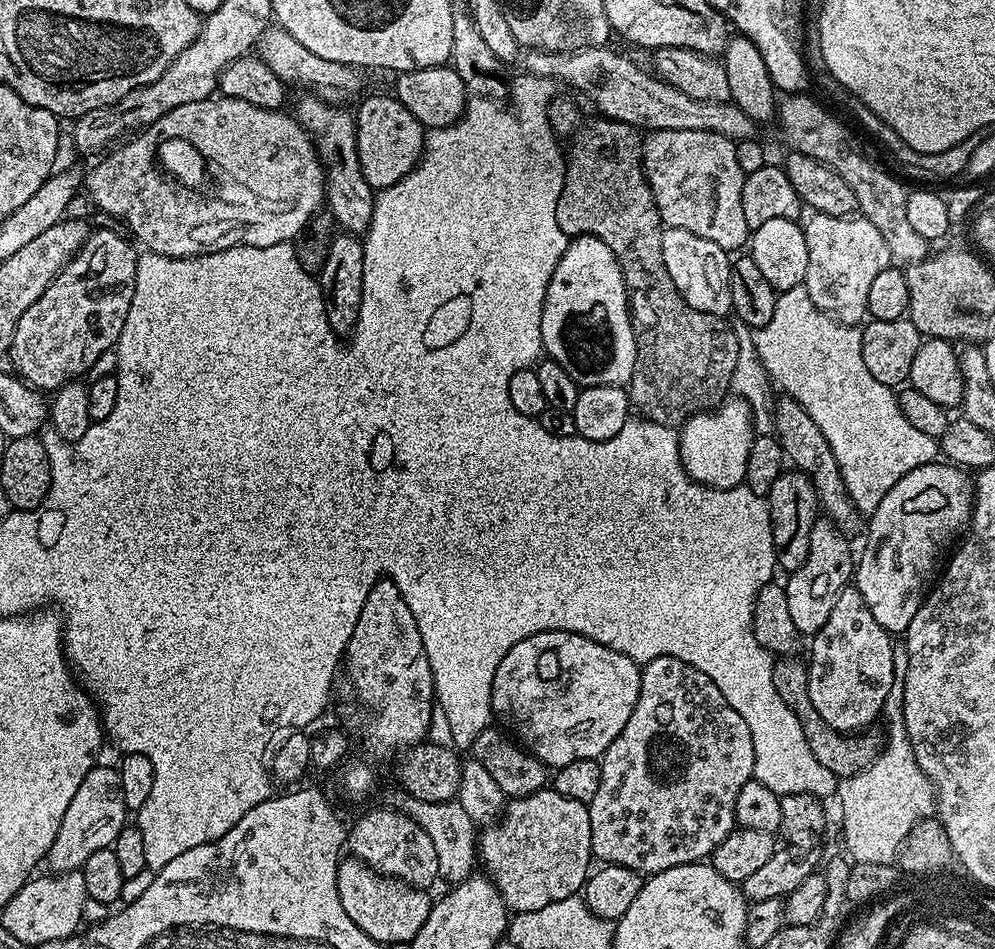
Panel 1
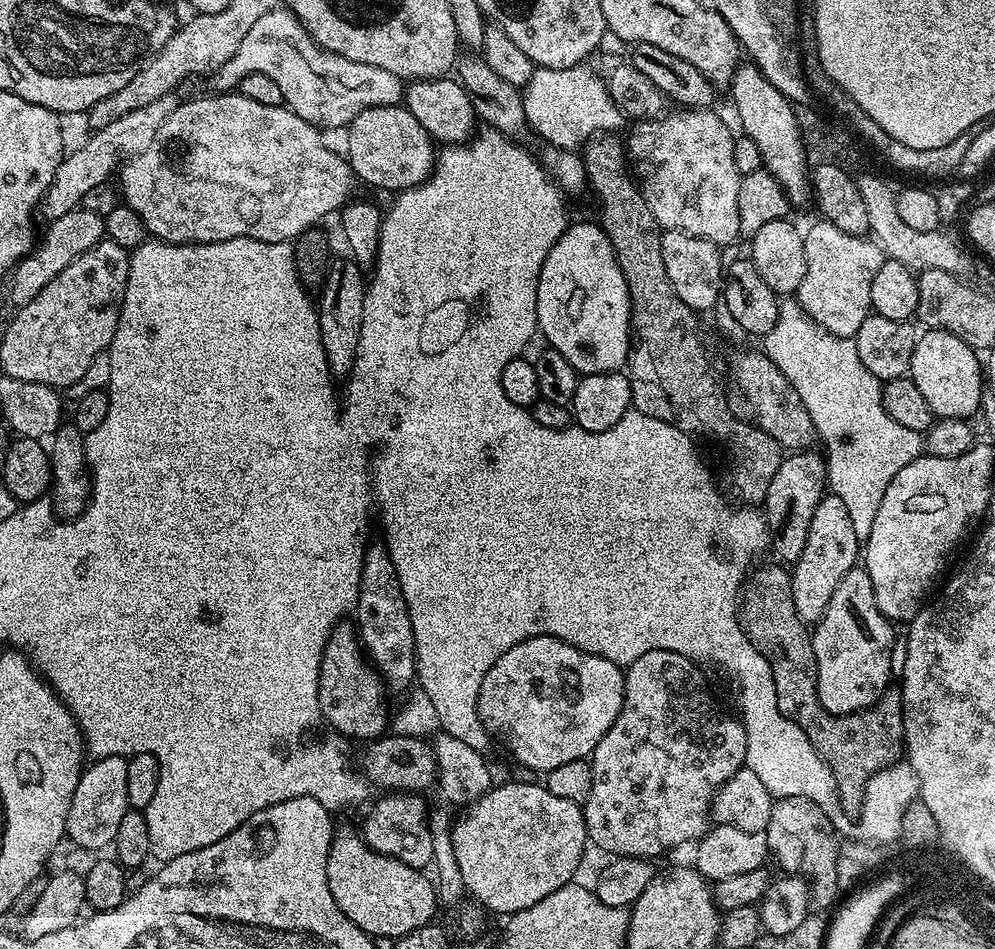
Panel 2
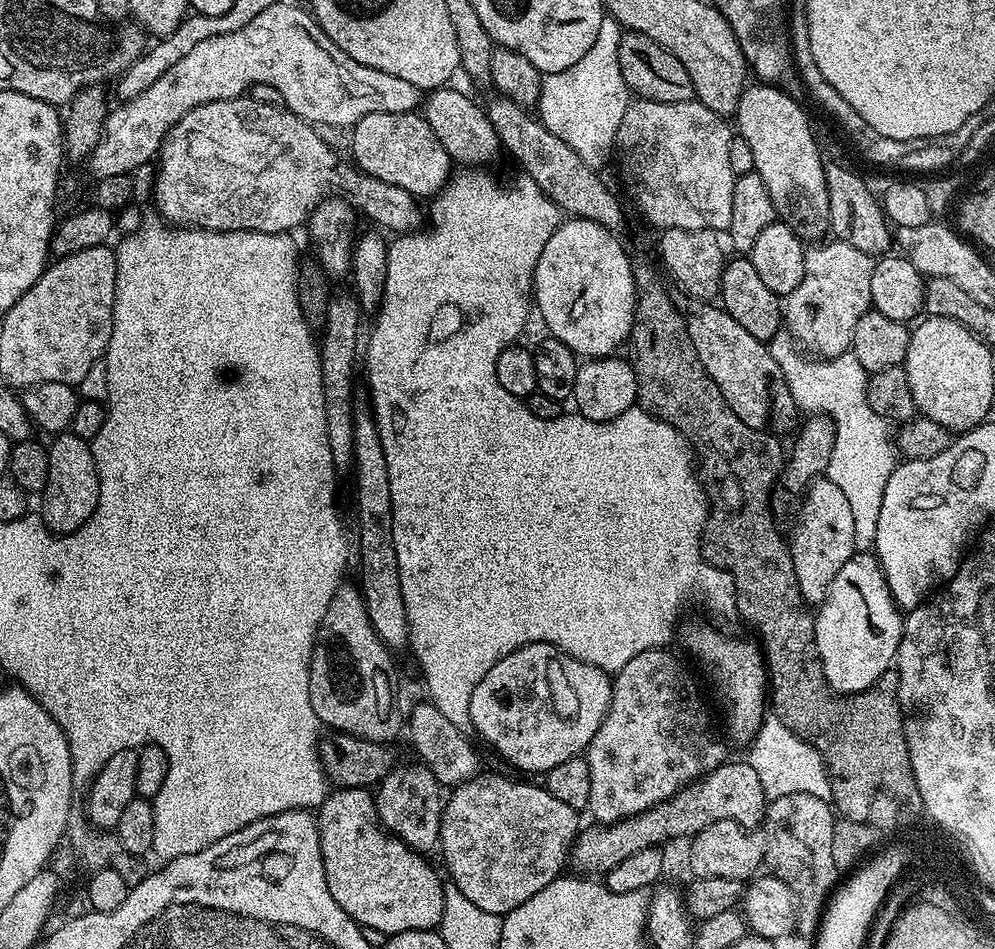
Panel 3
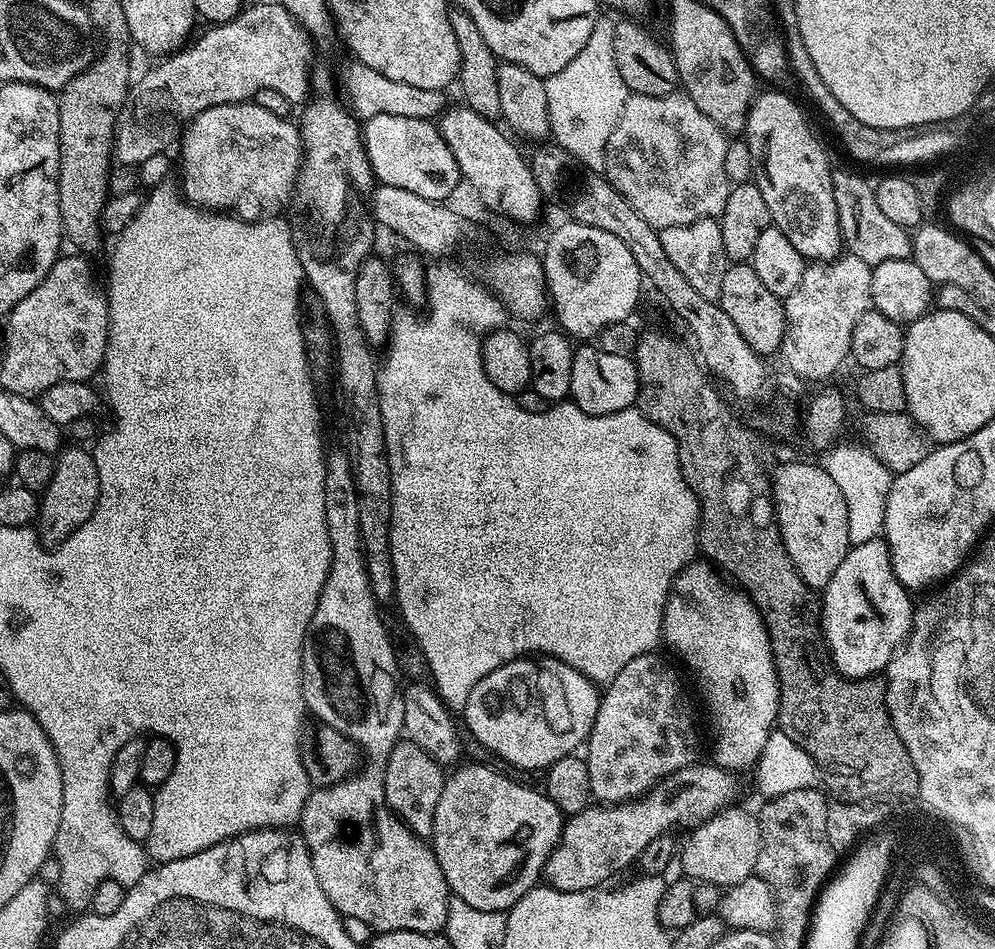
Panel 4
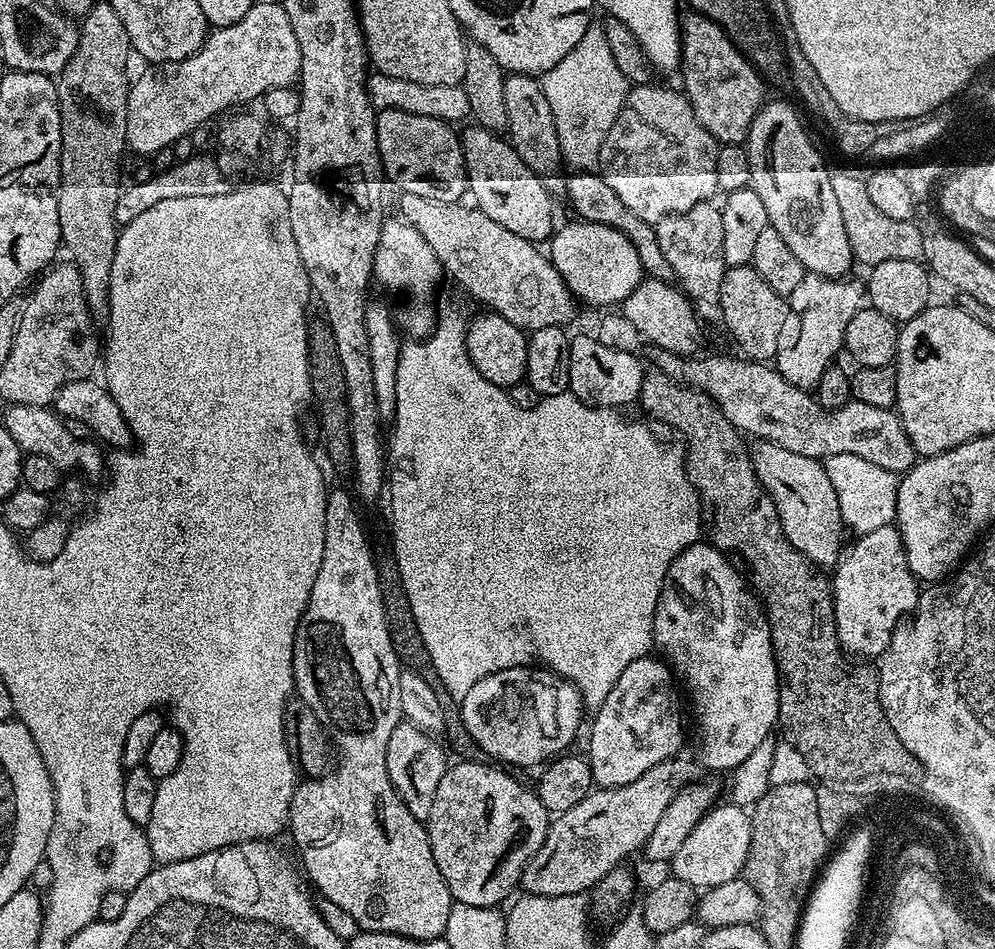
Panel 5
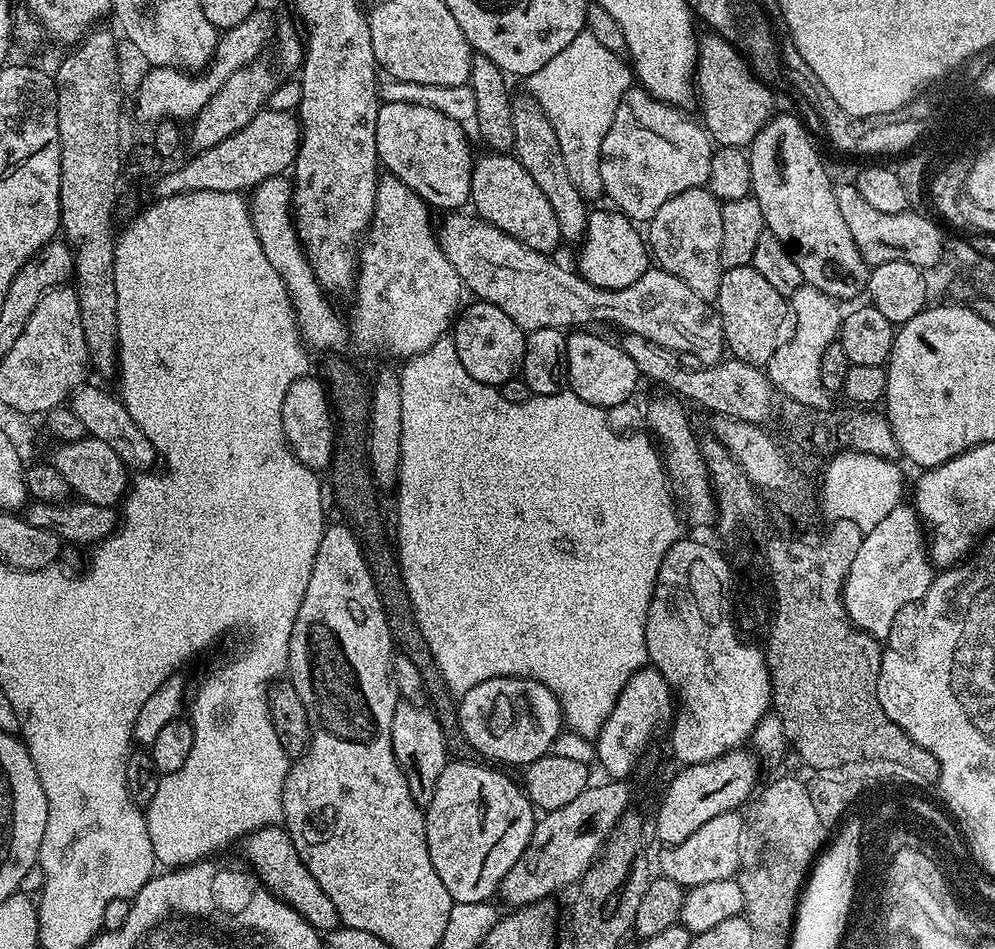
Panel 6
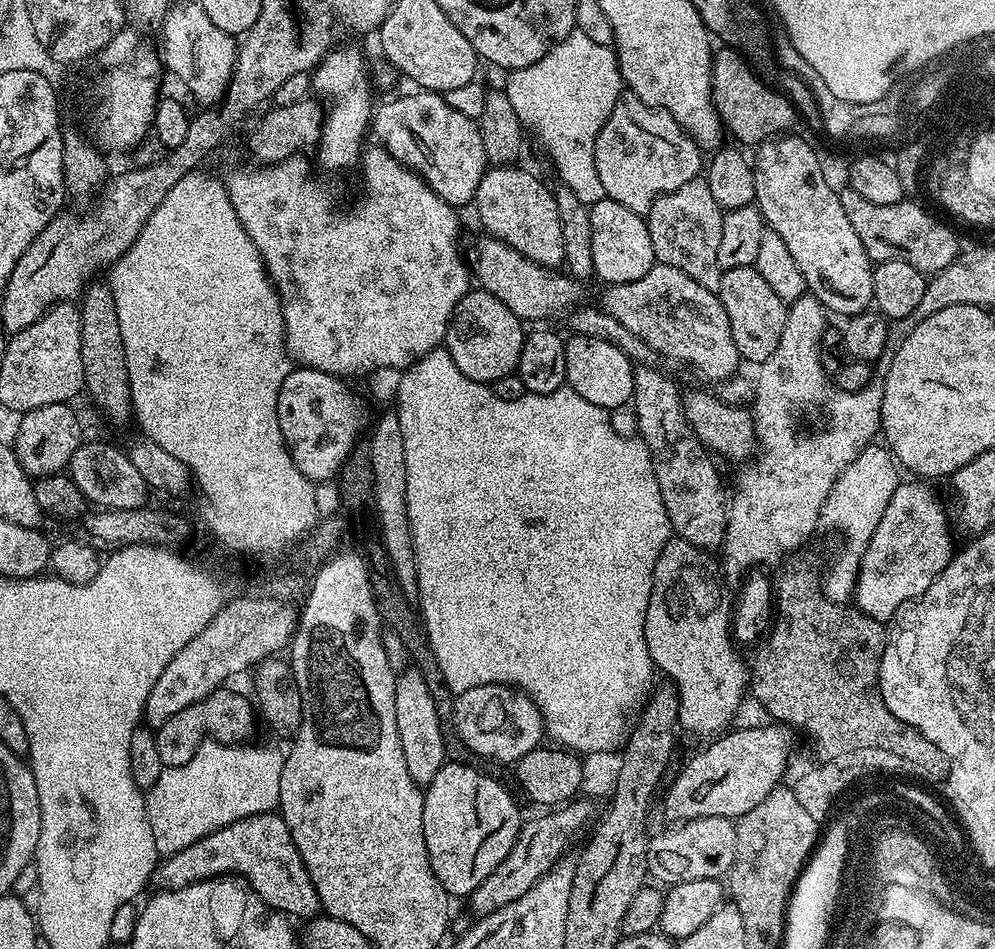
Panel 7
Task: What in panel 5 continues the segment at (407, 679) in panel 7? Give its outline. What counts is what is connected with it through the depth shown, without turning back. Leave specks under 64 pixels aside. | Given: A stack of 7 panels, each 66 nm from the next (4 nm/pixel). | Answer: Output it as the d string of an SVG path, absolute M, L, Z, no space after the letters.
M401 722L394 734L390 734L390 742L386 742L386 770L390 774L390 782L402 798L406 810L410 810L414 818L422 821L427 821L430 806L434 806L438 782L442 782L442 774L446 774L450 766L449 753L445 745L441 741L440 745L438 741L440 740L435 735L424 733L407 722Z

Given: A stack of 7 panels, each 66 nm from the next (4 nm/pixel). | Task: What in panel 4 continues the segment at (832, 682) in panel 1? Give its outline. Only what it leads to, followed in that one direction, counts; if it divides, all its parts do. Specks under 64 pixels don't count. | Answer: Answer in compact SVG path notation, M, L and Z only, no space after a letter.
M883 539L851 545L838 570L834 570L834 578L822 590L820 627L832 667L848 680L883 673L908 639L913 611L913 597L898 582L892 555Z

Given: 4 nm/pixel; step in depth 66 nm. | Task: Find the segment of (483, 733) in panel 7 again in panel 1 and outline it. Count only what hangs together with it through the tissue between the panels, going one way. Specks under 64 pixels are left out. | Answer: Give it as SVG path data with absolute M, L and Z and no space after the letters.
M569 632L534 634L530 638L518 642L518 646L514 646L514 650L510 650L510 654L506 654L506 658L502 658L502 662L498 662L498 670L494 670L492 711L499 719L501 716L502 719L512 723L519 743L532 755L537 756L543 764L547 764L549 769L555 770L562 766L570 766L570 762L579 760L599 760L610 746L610 742L614 742L614 738L618 738L618 734L622 734L622 726L626 726L626 722L630 722L630 714L634 714L634 706L640 697L640 669L641 665L626 658L626 654L618 654L618 650L610 650L610 646L602 646L582 634L570 634Z

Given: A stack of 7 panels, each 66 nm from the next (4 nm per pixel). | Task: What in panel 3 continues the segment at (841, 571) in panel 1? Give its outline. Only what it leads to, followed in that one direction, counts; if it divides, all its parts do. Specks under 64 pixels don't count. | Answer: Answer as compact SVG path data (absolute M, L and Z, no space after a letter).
M821 478L808 485L792 526L790 547L798 590L805 604L818 606L823 602L826 590L830 590L830 582L834 582L838 570L842 570L858 551L854 546L854 514L842 490L838 490L832 480Z

